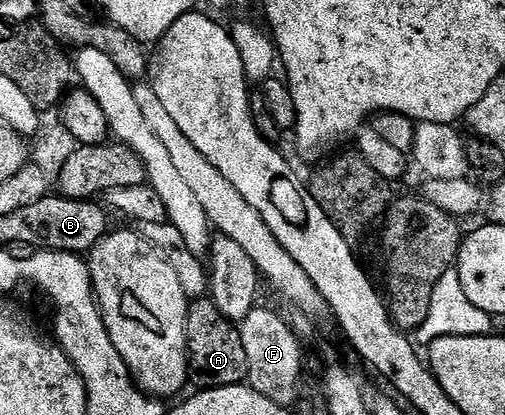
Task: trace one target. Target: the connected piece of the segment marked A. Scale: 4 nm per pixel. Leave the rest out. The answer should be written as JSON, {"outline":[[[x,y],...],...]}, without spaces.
{"outline":[[[195,298],[187,305],[187,363],[189,365],[189,380],[200,389],[220,388],[244,383],[247,379],[247,359],[245,358],[245,342],[241,342],[238,327],[232,321],[226,320],[217,310],[210,298]]]}

